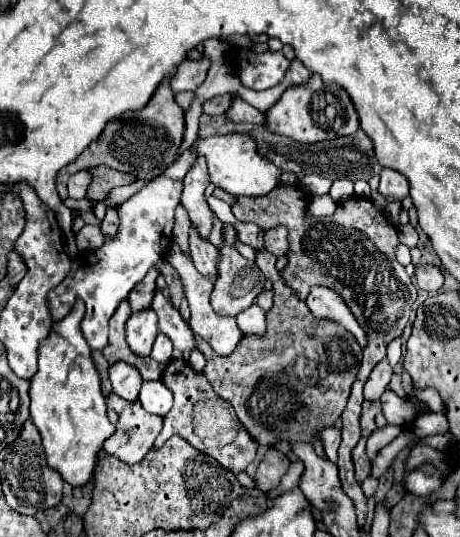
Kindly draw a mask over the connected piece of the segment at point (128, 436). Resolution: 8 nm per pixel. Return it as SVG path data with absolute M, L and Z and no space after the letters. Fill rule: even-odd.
M114 392L106 396L106 404L118 412L118 424L116 432L104 442L104 450L126 464L138 464L154 448L164 418L148 414L138 400L124 400Z

